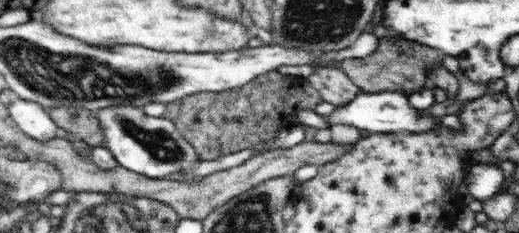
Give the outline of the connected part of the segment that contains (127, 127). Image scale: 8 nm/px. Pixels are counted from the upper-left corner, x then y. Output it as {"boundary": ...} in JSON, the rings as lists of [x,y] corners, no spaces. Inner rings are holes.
{"boundary":[[[110,106],[96,112],[104,131],[102,146],[112,152],[119,166],[155,179],[164,179],[164,176],[196,166],[200,159],[198,153],[175,124],[163,116],[146,115],[142,109],[138,106]]]}

